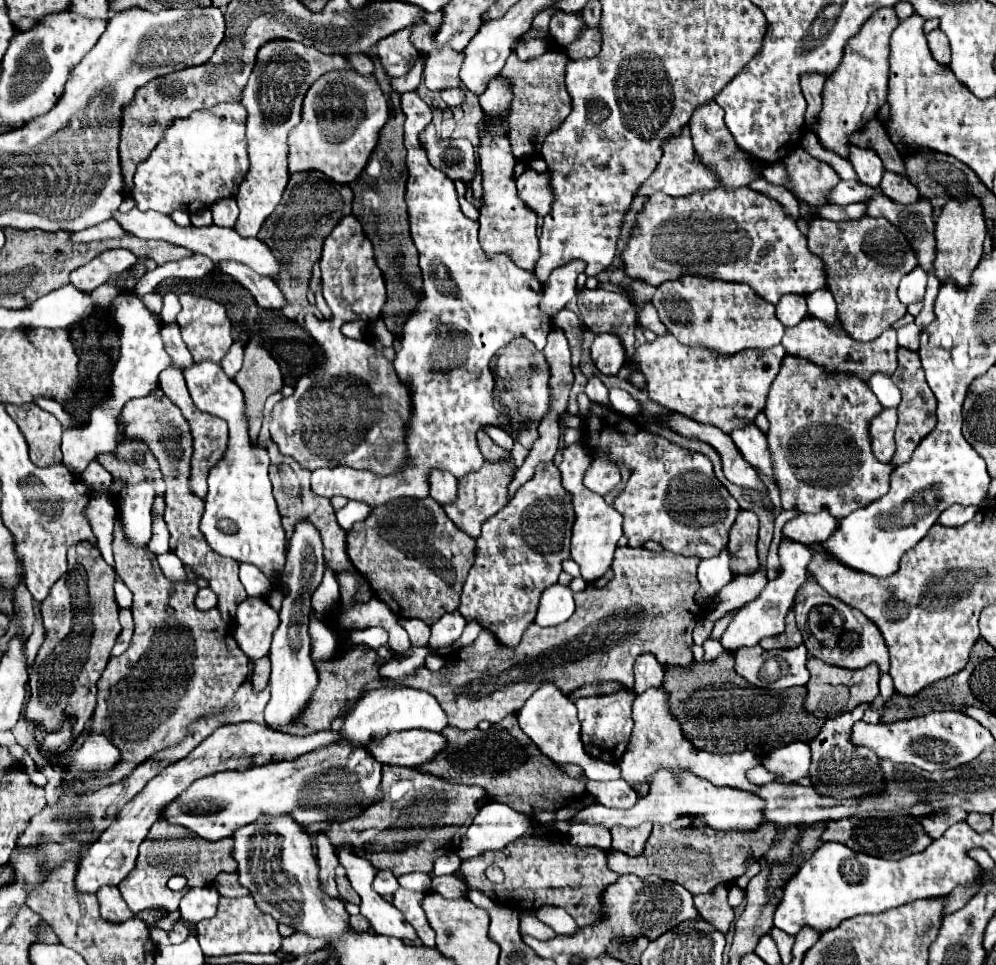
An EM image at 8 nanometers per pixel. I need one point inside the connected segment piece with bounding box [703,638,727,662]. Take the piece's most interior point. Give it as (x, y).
(712, 647)

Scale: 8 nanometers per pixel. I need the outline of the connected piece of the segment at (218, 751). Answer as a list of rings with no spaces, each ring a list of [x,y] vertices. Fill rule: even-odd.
[[[237,722],[221,726],[209,738],[205,738],[187,758],[169,764],[133,800],[123,806],[117,820],[99,836],[99,840],[87,850],[87,854],[79,862],[79,870],[75,876],[77,890],[85,894],[95,894],[101,886],[117,886],[135,868],[139,844],[145,840],[151,824],[159,820],[159,810],[167,806],[173,798],[177,798],[183,790],[187,790],[197,778],[225,770],[245,770],[251,766],[263,766],[271,760],[293,760],[319,746],[337,742],[339,738],[341,736],[337,730],[327,730],[309,736],[291,736],[285,732],[273,732],[257,722]]]

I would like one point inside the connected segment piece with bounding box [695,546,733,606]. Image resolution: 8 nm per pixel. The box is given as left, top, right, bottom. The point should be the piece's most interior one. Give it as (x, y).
(714, 573)

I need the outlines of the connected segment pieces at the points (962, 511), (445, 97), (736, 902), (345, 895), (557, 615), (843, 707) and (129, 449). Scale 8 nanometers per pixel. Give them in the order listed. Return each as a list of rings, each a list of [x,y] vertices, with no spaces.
[[[949,506],[941,516],[939,516],[939,524],[943,526],[963,526],[967,524],[977,512],[977,506]]]
[[[448,88],[441,91],[441,98],[449,107],[456,106],[456,103],[463,103],[465,93],[463,88]]]
[[[727,884],[729,886],[729,906],[731,908],[737,908],[737,906],[741,906],[743,904],[743,900],[745,900],[745,890],[743,888],[739,888],[737,884]]]
[[[337,876],[337,888],[339,888],[339,896],[341,896],[345,902],[353,902],[353,904],[359,904],[359,902],[361,902],[359,894],[351,888],[351,884],[347,882],[345,876]]]
[[[553,584],[541,594],[541,602],[537,608],[535,624],[539,626],[557,626],[569,620],[569,616],[575,612],[573,604],[573,592],[569,586]]]
[[[809,658],[807,668],[811,672],[811,678],[807,682],[809,694],[805,700],[805,708],[815,716],[835,718],[843,712],[853,710],[863,702],[873,702],[875,696],[879,694],[879,666],[875,664],[865,666],[863,670],[839,670],[839,666],[831,666],[831,664],[819,662],[817,658]]]
[[[119,438],[117,450],[109,454],[99,454],[97,460],[111,472],[113,478],[123,480],[127,486],[151,482],[157,494],[165,492],[165,482],[159,472],[159,464],[149,452],[149,448],[139,440],[125,442],[123,438]]]

